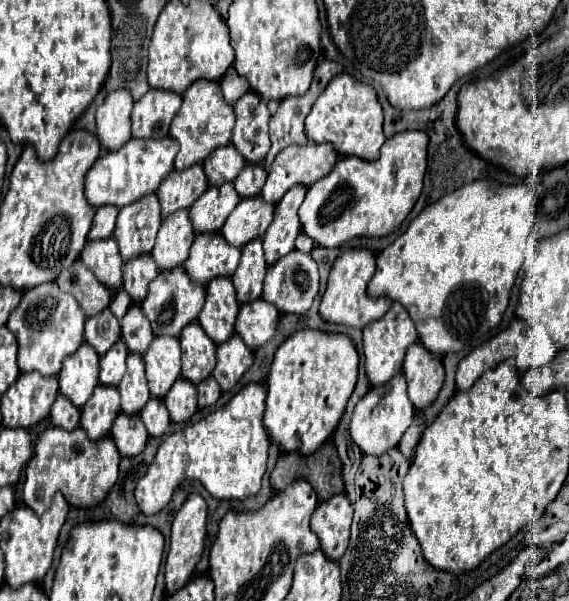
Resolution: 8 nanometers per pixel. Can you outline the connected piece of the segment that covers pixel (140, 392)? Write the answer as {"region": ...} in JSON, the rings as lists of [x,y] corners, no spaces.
{"region":[[[128,354],[126,376],[118,384],[118,392],[122,398],[122,412],[126,414],[138,414],[150,400],[148,380],[144,376],[144,362],[140,354]]]}

